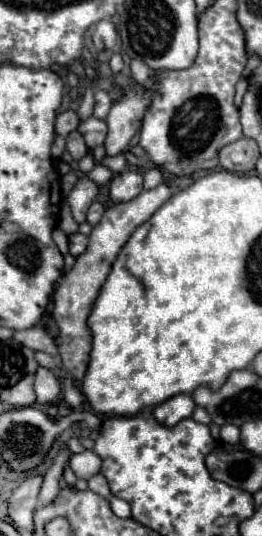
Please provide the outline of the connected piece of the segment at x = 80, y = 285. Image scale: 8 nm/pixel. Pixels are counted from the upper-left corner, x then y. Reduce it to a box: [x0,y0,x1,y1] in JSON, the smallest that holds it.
[53,183,171,379]

